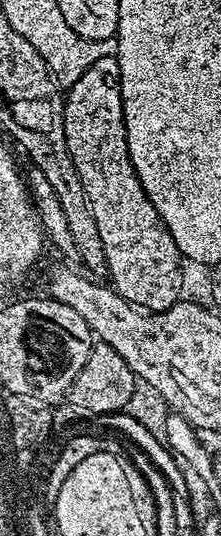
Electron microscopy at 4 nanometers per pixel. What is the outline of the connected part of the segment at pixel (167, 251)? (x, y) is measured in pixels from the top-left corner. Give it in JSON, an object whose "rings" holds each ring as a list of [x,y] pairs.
{"rings":[[[116,57],[95,60],[95,64],[91,64],[91,68],[87,68],[87,72],[83,72],[83,76],[75,80],[73,86],[68,87],[65,99],[65,131],[71,160],[75,160],[75,168],[79,168],[79,180],[83,180],[83,188],[87,188],[87,200],[99,224],[103,252],[107,252],[107,278],[112,289],[116,290],[119,296],[123,296],[123,300],[133,306],[140,306],[146,312],[160,312],[182,301],[181,253],[171,232],[163,224],[159,212],[155,212],[155,204],[151,204],[151,200],[143,192],[143,184],[129,159],[121,99],[121,73]]]}

